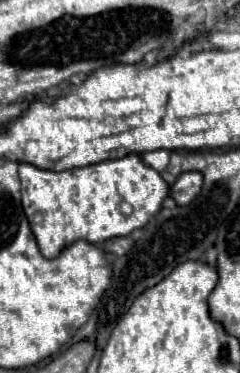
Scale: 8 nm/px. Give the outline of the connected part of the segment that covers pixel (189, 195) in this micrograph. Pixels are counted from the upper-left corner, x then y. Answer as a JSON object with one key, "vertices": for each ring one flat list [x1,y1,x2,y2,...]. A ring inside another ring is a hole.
{"vertices":[[183,172,177,182,171,186,171,198,179,204,185,206,189,204,203,186,203,174,201,172]]}

